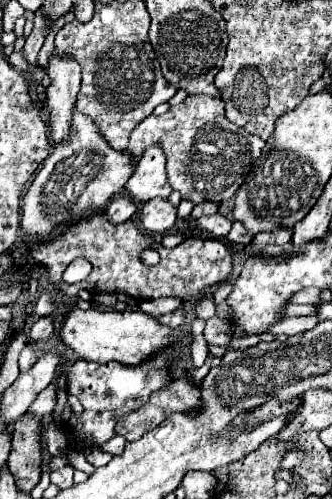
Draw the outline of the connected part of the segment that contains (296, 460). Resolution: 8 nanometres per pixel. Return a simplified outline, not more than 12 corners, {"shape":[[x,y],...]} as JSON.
{"shape":[[289,449],[281,461],[283,469],[293,469],[305,459],[303,449]]}

